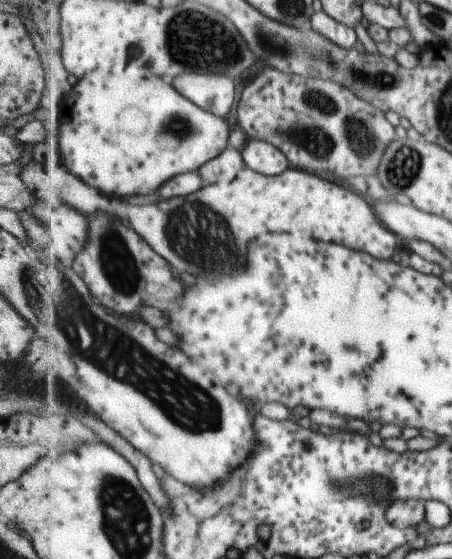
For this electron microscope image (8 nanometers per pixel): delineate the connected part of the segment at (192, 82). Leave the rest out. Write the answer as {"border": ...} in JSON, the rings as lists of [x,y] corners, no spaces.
{"border":[[[190,73],[172,81],[181,95],[194,101],[198,107],[218,117],[228,115],[236,101],[236,85],[228,75],[216,73]]]}

